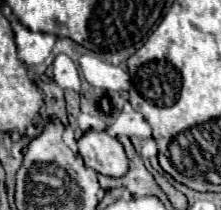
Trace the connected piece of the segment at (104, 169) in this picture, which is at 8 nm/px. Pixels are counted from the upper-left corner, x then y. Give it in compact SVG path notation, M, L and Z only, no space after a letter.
M88 131L78 139L78 151L84 159L84 165L94 169L100 175L124 177L128 169L124 147L118 139L108 133Z

